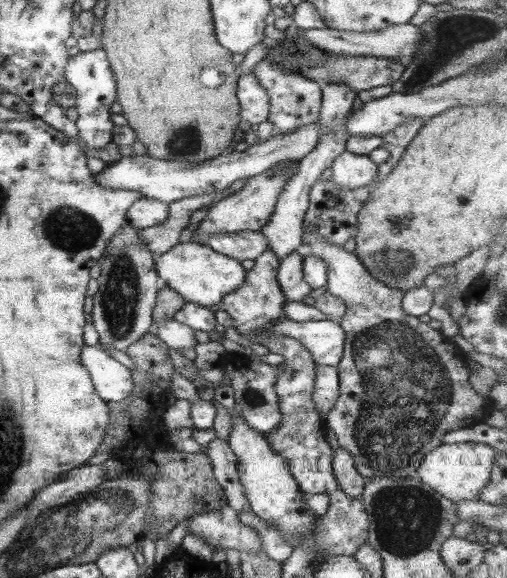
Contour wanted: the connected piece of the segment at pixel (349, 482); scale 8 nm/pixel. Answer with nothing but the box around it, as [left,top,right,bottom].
[333,446,365,500]

